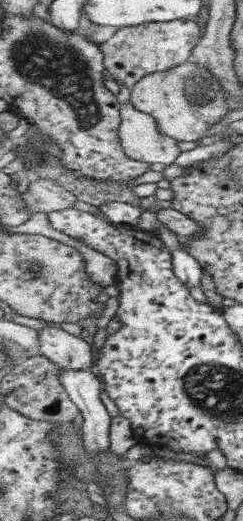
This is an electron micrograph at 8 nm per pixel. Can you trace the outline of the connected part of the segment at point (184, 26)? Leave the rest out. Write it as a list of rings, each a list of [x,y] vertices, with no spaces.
[[[192,18],[171,22],[149,22],[120,29],[111,39],[101,44],[101,48],[106,54],[108,72],[123,86],[133,88],[149,74],[165,72],[186,64],[194,56],[194,50],[203,37],[199,22],[193,21]]]

